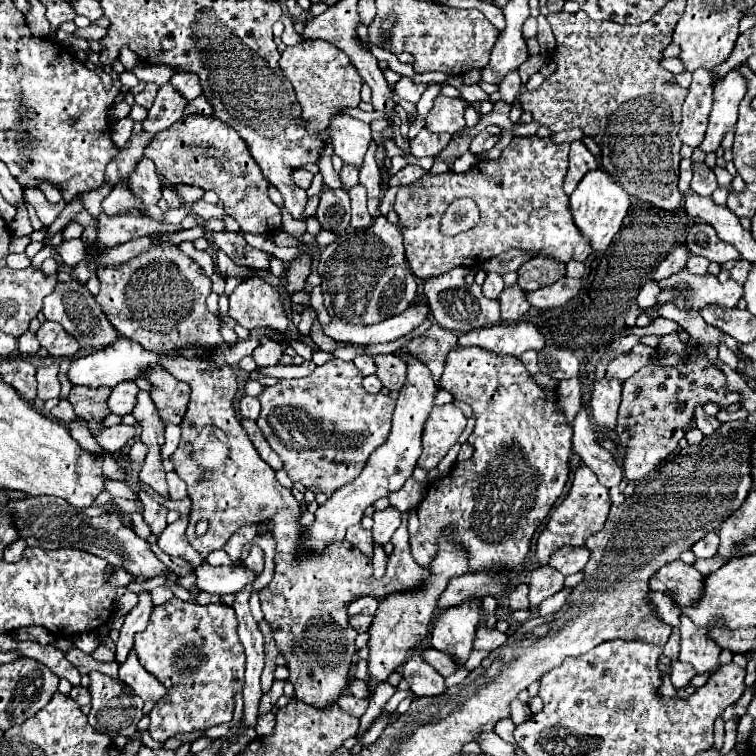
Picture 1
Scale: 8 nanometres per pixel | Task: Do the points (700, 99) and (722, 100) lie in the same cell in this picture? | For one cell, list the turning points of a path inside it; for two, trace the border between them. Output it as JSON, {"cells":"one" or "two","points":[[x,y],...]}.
{"cells":"two","points":[[699,147],[700,143],[704,140],[708,128],[709,116],[713,105],[712,95],[714,92],[715,83]]}

